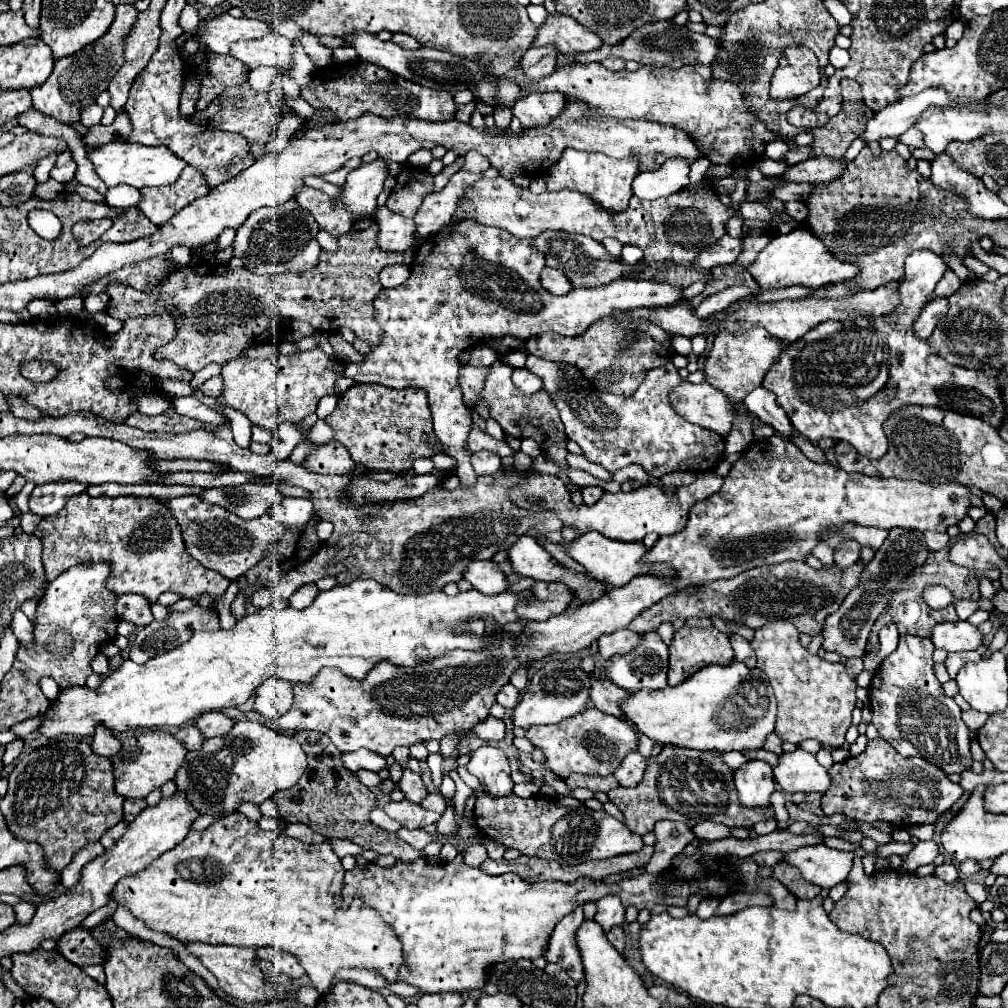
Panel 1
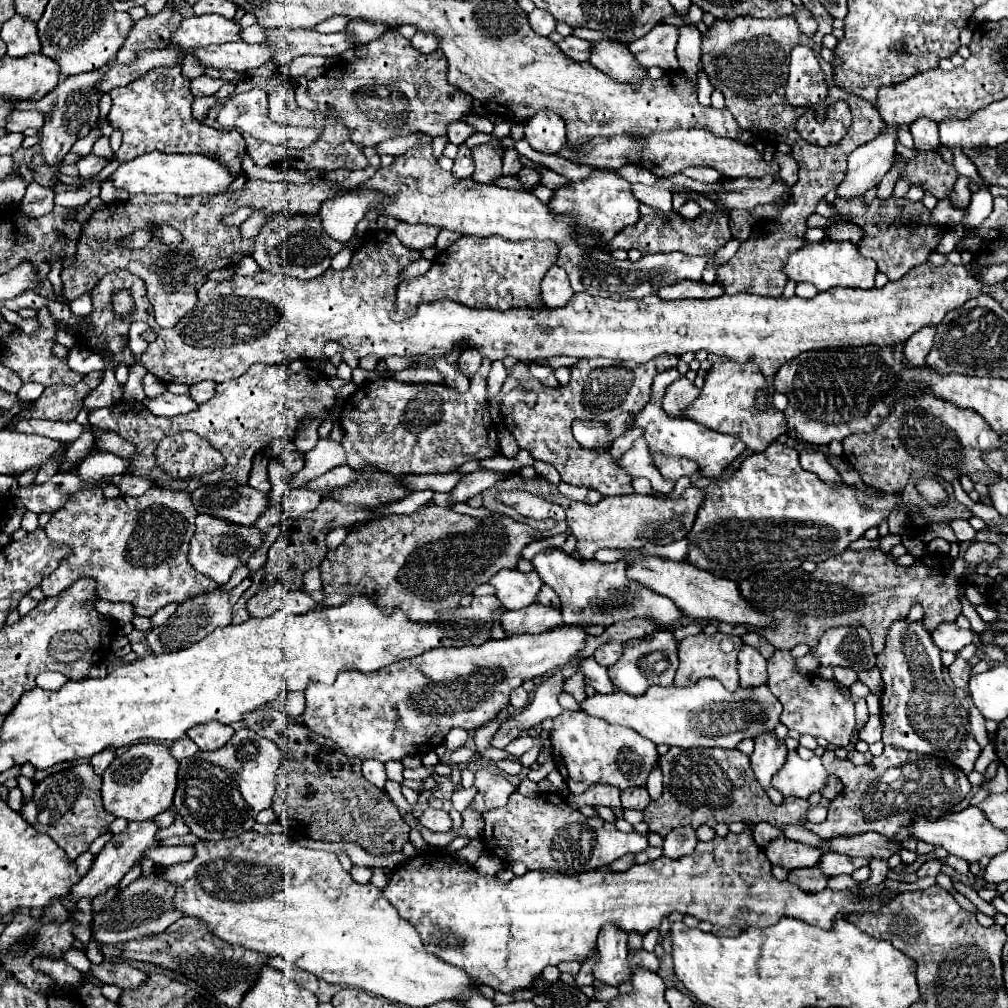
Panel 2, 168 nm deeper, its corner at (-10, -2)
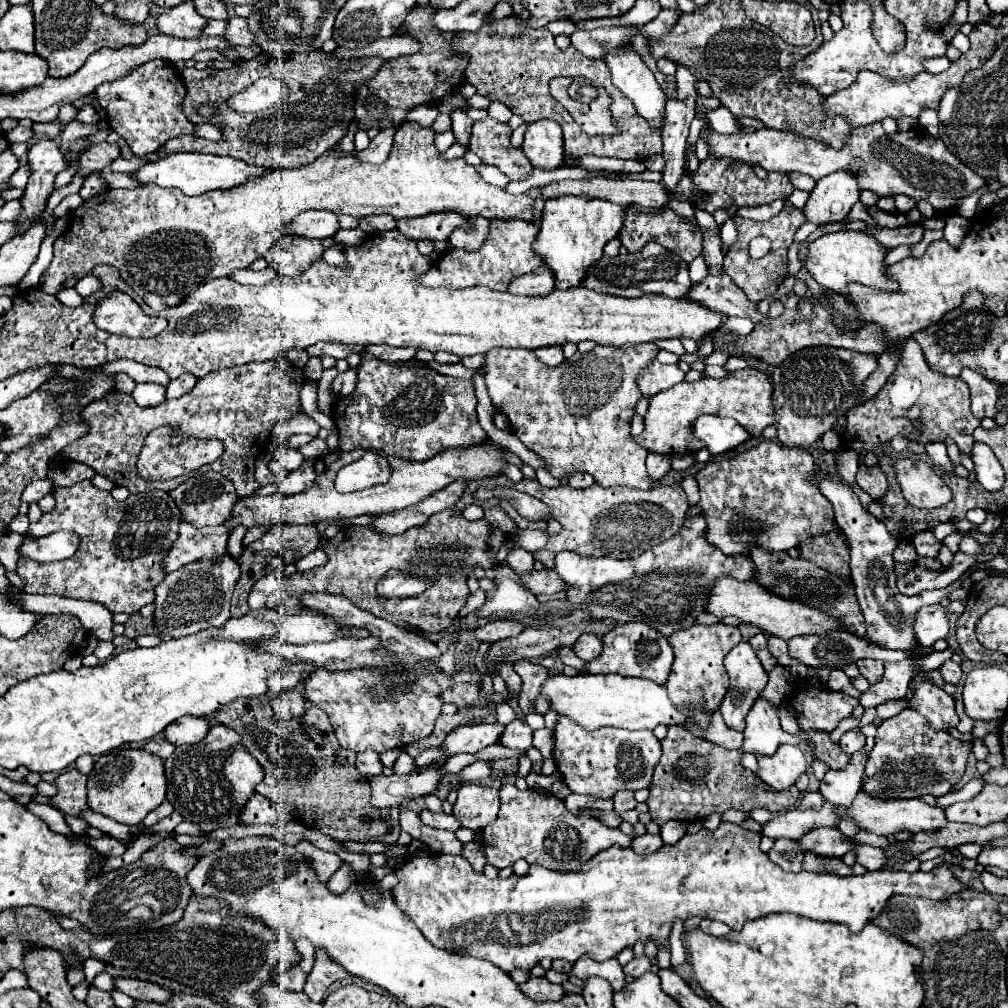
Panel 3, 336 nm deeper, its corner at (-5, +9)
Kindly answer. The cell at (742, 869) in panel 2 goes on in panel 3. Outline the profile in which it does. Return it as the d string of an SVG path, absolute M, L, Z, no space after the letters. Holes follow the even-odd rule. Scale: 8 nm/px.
M722 823L716 831L700 829L696 835L686 833L676 845L662 845L648 857L614 845L586 861L580 871L564 873L532 865L526 875L514 873L508 879L488 879L484 873L474 871L472 865L460 855L416 855L394 869L398 885L392 889L392 895L396 905L406 911L406 915L434 947L452 953L458 949L462 955L486 959L498 965L502 971L512 973L514 969L530 971L546 957L568 959L574 963L582 955L590 955L596 961L606 961L616 957L624 947L632 947L636 941L646 941L648 937L660 945L668 941L674 919L688 919L694 915L722 921L738 931L742 929L744 921L788 911L816 921L842 923L848 925L850 931L858 933L872 917L878 915L878 909L882 909L886 899L896 893L940 899L966 889L944 865L934 867L930 873L904 873L886 869L872 871L862 877L838 877L830 873L808 871L786 873L758 849L760 837L760 833L748 831L738 823Z

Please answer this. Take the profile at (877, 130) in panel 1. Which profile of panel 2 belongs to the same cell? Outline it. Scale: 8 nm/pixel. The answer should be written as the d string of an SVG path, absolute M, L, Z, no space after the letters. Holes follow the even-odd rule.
M887 126L887 132L877 136L875 140L859 146L849 156L849 168L845 172L843 182L837 186L837 198L859 198L865 192L881 182L881 178L889 172L895 142L897 142L897 126Z

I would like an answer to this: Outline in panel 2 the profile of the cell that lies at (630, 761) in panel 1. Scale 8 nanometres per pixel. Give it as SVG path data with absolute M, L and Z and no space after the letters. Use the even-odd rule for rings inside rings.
M629 788L629 790L623 790L621 792L621 806L625 810L641 810L649 804L649 794L647 794L647 788Z

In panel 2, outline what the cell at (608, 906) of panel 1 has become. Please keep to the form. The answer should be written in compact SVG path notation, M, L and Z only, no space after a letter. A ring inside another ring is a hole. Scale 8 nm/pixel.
M607 924L597 938L597 952L599 952L599 958L597 958L597 964L593 966L595 980L607 986L619 986L631 980L625 932L621 932L613 924Z

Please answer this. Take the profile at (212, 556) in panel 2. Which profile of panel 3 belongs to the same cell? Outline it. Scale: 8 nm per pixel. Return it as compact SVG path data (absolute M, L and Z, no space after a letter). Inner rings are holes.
M182 523L180 525L180 537L178 541L172 545L164 565L166 571L176 571L188 563L194 561L202 561L202 559L218 559L226 555L226 547L228 547L228 537L230 531L222 525L222 527L206 527L206 529L198 529L190 523Z

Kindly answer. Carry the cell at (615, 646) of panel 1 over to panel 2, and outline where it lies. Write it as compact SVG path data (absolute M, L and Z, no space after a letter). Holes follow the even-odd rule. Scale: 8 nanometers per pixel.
M607 642L607 644L603 644L603 646L599 646L597 650L595 650L595 654L593 654L593 658L599 662L599 664L603 664L605 668L609 668L609 666L613 666L615 662L617 662L617 658L623 654L623 646L621 644L617 644L617 642Z

